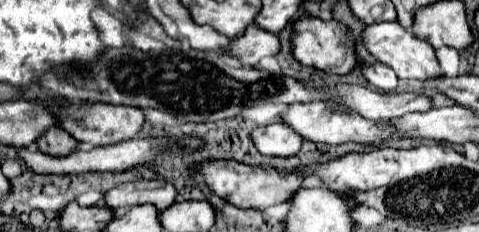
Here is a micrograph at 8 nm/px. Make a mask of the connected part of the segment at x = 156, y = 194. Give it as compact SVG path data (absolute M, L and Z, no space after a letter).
M135 181L135 183L125 183L119 187L109 189L103 195L103 205L109 209L125 209L133 205L145 205L151 203L159 211L165 207L173 205L175 201L175 187L169 181Z

